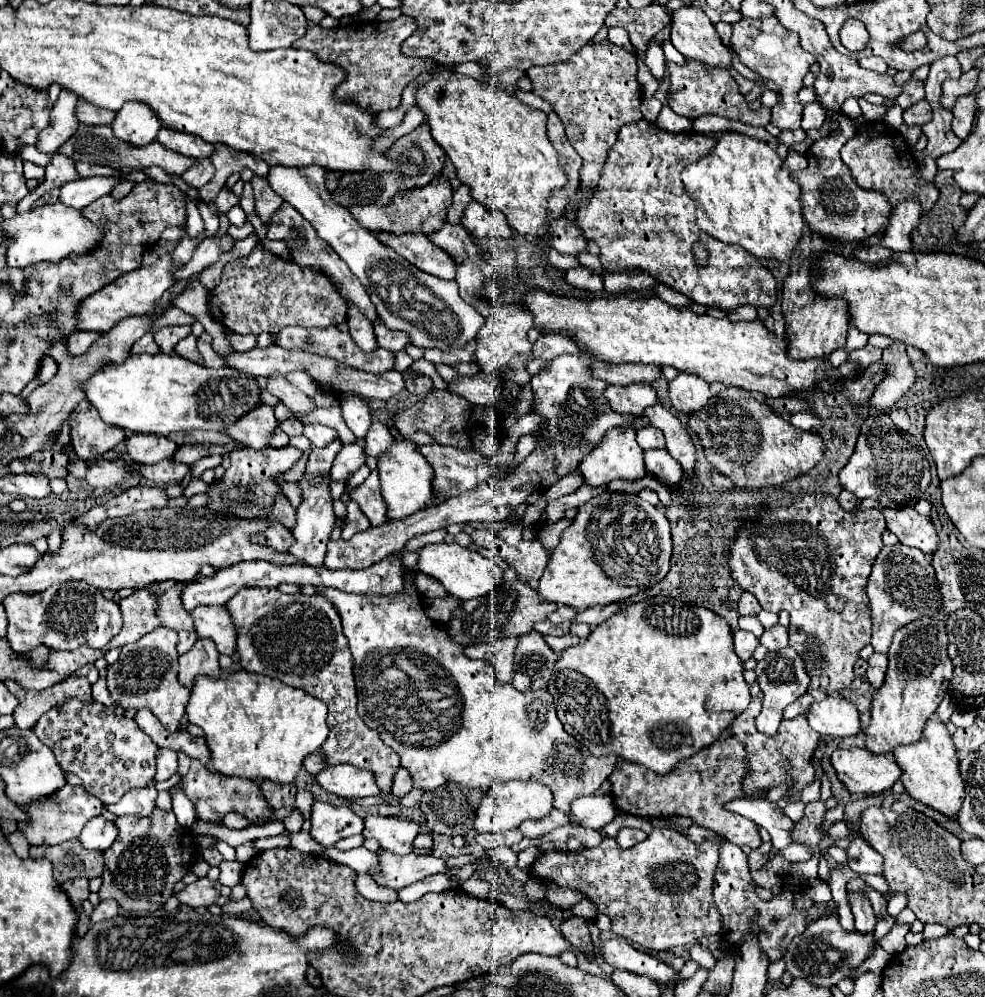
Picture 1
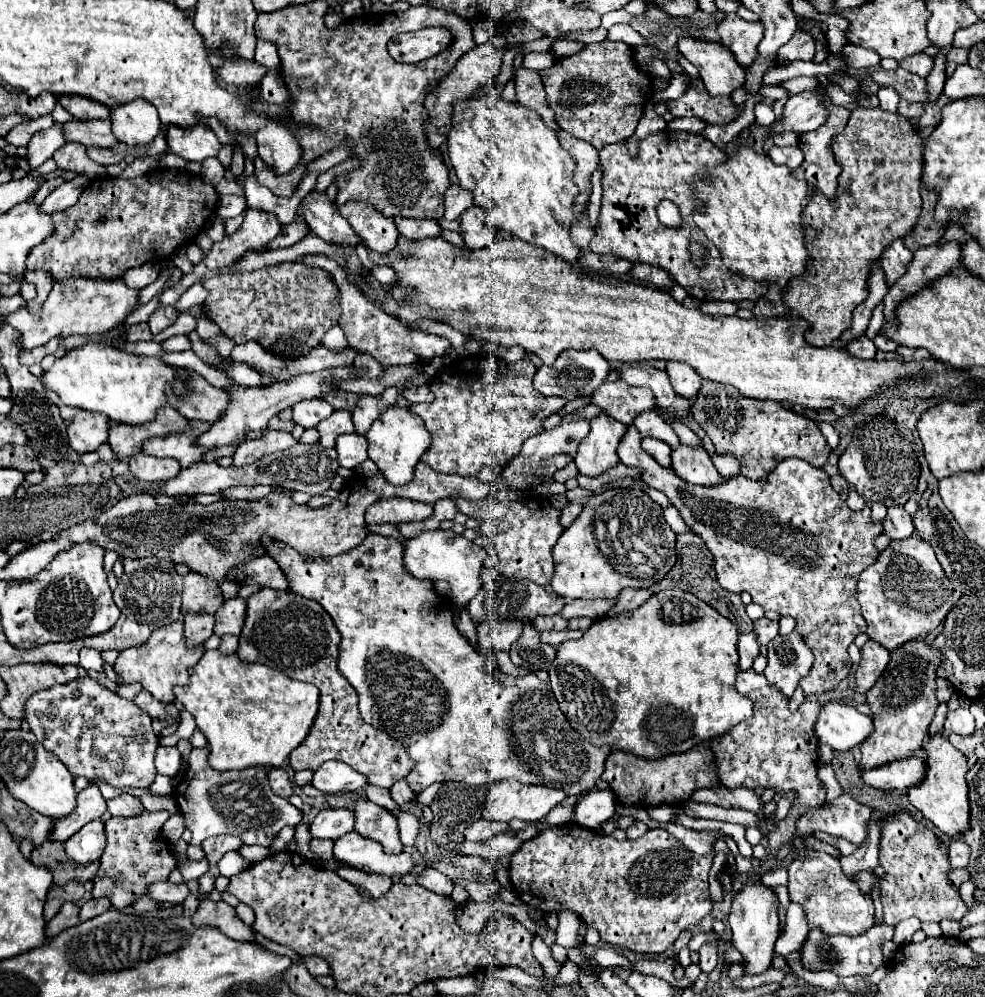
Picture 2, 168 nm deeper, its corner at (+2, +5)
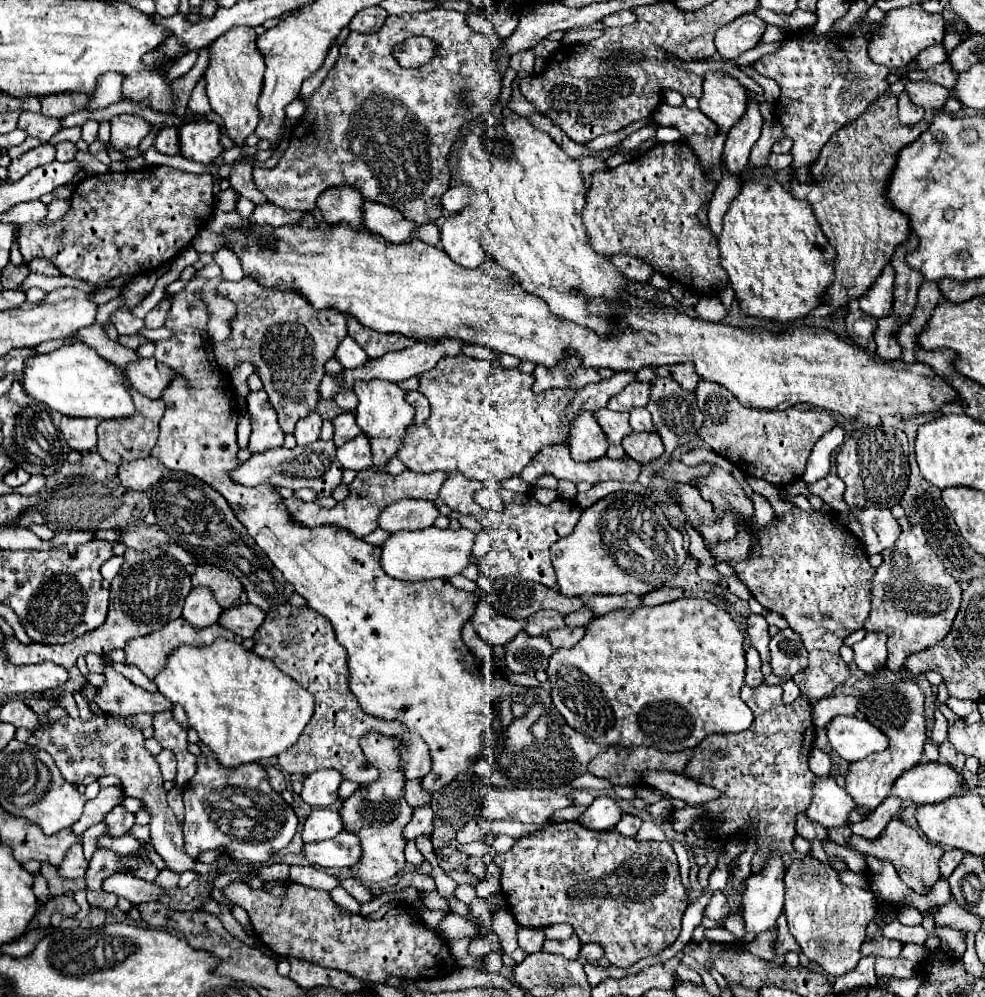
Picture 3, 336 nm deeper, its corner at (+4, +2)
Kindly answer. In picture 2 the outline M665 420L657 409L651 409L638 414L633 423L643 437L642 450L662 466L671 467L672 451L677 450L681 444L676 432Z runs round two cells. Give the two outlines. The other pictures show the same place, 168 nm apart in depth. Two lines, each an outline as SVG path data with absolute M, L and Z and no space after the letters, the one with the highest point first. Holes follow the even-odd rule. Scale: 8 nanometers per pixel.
M651 409L638 414L633 423L642 437L656 438L669 445L670 449L677 450L681 445L680 440L672 426L665 420L657 409Z
M643 437L641 440L642 450L645 450L650 457L654 457L656 462L662 466L671 467L671 455L673 449L665 442L661 442L656 438Z

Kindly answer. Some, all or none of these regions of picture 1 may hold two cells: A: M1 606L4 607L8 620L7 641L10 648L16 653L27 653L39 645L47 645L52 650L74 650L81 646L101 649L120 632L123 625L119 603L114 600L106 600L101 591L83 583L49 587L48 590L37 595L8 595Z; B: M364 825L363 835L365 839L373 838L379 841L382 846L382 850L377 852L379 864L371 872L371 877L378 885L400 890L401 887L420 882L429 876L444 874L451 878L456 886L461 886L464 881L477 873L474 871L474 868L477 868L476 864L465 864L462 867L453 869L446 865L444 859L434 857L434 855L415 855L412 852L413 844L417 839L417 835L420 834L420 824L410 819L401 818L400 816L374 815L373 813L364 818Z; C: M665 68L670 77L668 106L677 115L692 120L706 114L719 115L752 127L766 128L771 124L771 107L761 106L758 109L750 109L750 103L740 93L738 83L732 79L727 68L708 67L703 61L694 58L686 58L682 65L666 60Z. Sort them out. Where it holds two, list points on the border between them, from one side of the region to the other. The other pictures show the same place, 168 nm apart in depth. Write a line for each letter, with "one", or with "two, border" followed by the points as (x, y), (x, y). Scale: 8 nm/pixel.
A: one
B: two, border (382, 849), (402, 855), (411, 852)
C: one

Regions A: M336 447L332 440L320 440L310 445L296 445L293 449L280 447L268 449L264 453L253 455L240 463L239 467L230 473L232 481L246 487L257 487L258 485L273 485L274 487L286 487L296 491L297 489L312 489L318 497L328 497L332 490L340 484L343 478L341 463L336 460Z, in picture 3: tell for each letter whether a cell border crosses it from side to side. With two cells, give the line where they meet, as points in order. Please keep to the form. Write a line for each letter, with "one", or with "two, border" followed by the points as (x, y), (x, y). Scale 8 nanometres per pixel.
A: one

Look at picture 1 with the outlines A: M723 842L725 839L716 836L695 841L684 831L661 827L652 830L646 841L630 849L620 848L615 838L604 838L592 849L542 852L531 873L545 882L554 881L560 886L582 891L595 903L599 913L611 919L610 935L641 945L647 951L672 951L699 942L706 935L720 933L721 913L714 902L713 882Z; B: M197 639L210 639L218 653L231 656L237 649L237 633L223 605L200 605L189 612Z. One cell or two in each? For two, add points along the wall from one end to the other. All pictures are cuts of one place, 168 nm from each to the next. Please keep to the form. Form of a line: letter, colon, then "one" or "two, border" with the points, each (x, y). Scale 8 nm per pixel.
A: one
B: one

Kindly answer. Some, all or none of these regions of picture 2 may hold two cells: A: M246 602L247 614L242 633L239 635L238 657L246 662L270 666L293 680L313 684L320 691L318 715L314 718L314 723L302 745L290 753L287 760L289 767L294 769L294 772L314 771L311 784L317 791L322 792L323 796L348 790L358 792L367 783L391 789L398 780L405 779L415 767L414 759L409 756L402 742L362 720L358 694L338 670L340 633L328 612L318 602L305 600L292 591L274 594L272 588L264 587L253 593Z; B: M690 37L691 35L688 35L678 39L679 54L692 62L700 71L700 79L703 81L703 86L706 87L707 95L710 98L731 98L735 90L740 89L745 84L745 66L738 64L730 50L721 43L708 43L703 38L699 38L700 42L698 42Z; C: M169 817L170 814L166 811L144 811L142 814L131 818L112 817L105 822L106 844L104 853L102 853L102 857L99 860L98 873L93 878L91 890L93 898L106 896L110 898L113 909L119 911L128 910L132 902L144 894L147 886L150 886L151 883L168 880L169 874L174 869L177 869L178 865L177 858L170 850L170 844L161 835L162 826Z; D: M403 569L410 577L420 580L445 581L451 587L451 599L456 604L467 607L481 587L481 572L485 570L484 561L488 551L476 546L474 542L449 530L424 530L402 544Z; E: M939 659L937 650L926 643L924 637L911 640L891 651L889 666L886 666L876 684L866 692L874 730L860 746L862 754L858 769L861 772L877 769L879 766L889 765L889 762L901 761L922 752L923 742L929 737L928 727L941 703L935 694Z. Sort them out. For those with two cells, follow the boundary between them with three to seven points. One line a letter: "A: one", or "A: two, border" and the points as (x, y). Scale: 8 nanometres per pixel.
A: two, border (315, 771), (324, 761), (337, 759), (353, 767), (367, 782)
B: one
C: one
D: one
E: one

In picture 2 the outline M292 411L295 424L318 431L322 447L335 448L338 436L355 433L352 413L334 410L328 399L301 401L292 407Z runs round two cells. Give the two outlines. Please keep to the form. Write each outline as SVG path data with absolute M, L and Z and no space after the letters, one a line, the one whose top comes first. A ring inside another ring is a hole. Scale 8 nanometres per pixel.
M309 399L301 401L294 407L293 421L304 429L315 429L335 412L328 399Z
M335 410L326 421L318 424L315 431L319 433L322 447L335 448L338 436L355 433L352 413L349 410Z

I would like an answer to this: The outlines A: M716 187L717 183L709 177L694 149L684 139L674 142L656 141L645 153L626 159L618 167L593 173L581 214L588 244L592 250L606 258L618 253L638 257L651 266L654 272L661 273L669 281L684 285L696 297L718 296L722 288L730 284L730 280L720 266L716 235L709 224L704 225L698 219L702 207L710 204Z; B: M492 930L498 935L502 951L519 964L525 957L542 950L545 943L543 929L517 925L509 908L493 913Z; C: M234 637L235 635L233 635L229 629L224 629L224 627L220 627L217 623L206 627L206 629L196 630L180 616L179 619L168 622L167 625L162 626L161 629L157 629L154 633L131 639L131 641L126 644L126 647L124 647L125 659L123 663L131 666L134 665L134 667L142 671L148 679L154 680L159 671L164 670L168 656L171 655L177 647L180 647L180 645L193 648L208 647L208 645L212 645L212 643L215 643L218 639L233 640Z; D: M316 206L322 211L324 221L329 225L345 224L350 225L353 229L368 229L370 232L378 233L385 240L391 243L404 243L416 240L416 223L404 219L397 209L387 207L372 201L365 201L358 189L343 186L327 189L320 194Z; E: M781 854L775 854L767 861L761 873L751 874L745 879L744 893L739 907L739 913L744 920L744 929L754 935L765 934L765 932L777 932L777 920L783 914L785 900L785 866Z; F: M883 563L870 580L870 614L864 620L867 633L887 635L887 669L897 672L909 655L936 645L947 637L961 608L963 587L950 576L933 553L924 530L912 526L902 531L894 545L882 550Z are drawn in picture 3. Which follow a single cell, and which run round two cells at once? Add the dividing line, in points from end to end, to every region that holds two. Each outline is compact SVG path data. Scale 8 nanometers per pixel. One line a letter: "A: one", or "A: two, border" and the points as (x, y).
A: one
B: two, border (519, 926), (515, 934), (517, 944), (527, 954)
C: one
D: two, border (364, 200), (363, 221), (365, 228)
E: one
F: one

